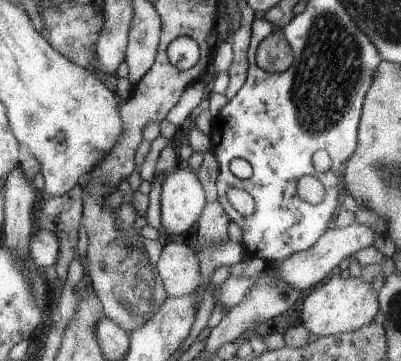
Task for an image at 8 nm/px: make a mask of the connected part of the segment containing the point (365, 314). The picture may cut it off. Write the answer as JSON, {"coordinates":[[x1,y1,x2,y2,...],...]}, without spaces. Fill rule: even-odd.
{"coordinates":[[334,273,327,283,303,300,301,324,315,336,348,333,373,321,379,308,378,292,373,290,372,283,364,281,361,276,344,279,338,273]]}

